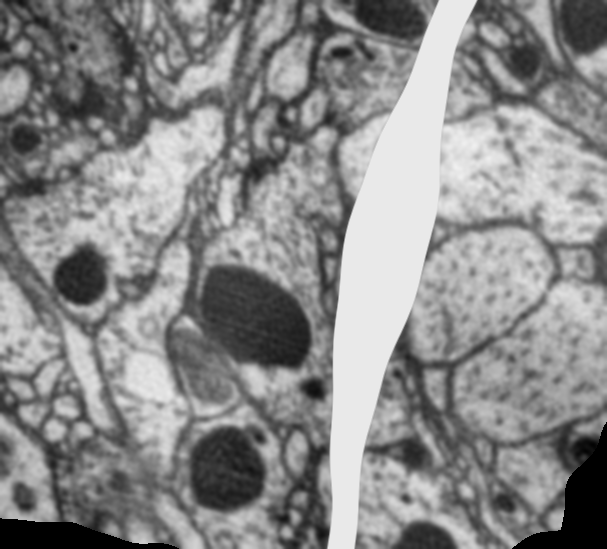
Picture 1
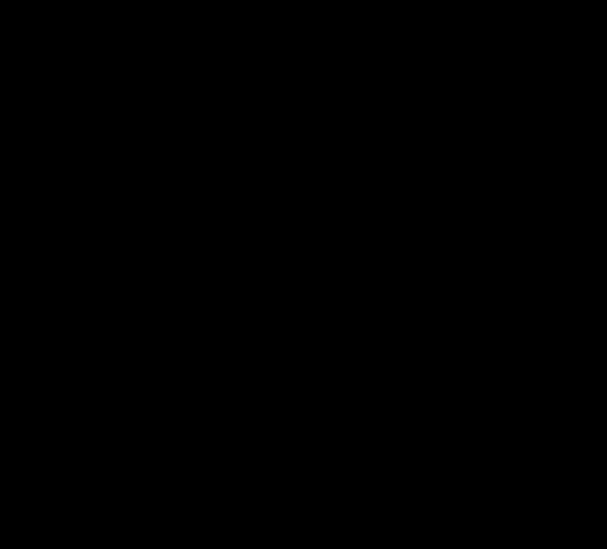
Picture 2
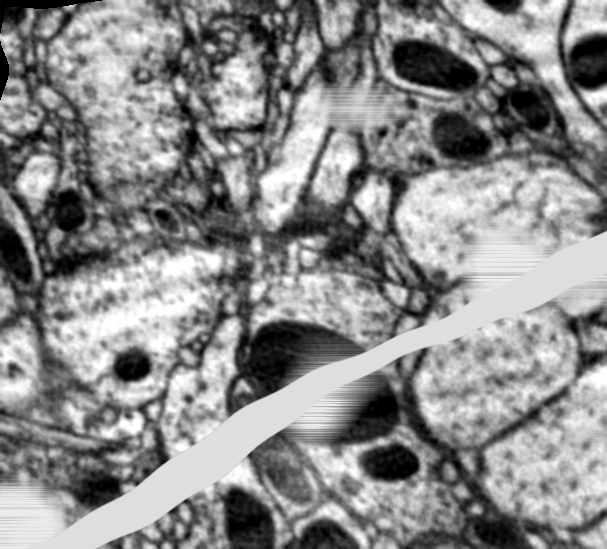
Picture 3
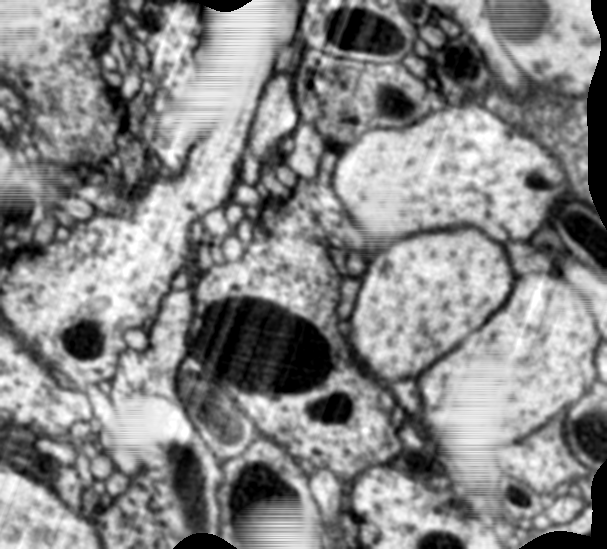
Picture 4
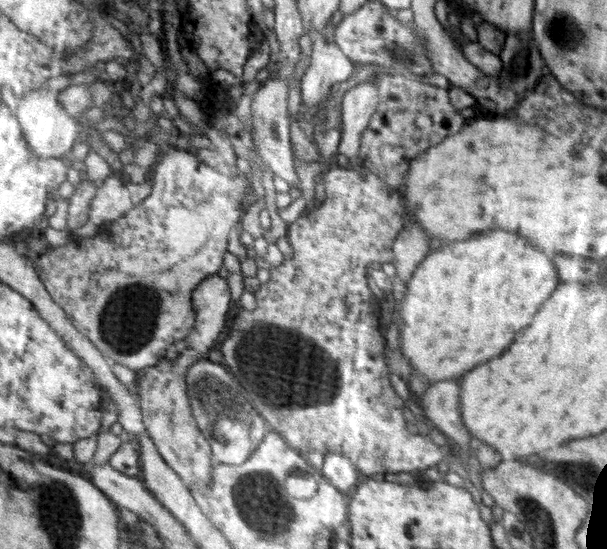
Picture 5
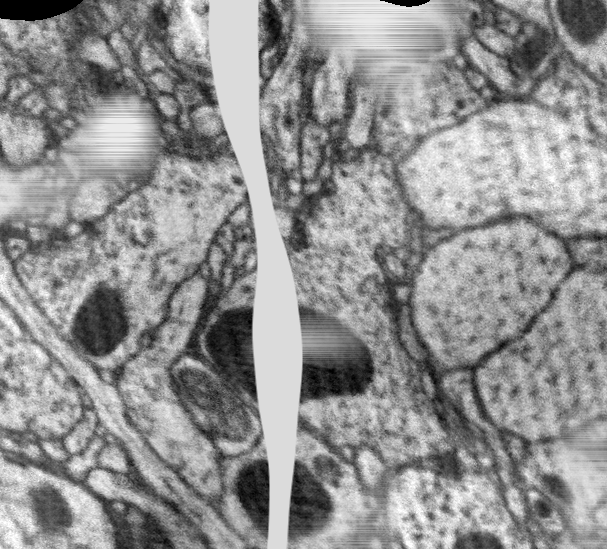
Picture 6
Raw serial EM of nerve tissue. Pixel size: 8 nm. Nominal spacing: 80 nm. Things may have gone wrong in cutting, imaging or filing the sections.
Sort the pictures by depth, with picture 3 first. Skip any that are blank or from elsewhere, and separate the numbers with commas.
3, 4, 1, 6, 5

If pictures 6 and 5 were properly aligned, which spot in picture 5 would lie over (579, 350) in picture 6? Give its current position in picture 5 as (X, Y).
(559, 374)

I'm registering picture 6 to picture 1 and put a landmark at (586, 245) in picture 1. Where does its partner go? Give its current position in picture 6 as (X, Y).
(593, 240)

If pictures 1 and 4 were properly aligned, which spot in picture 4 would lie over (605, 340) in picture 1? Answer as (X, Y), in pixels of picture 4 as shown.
(578, 322)

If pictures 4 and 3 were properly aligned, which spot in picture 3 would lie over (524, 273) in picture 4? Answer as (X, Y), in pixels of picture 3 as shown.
(597, 341)

